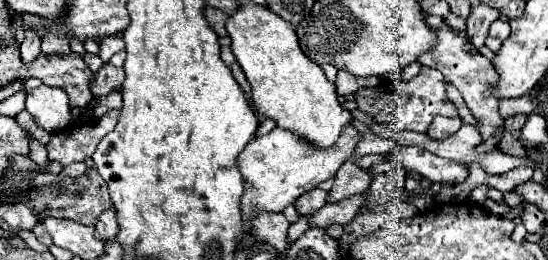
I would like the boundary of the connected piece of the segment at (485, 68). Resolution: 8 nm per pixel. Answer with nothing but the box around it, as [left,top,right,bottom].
[417,26,527,156]

